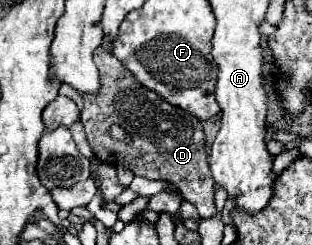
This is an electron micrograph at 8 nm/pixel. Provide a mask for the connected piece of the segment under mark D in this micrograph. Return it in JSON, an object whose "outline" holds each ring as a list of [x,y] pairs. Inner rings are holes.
{"outline":[[[99,46],[97,54],[95,54],[95,64],[97,64],[99,74],[101,74],[101,94],[97,98],[83,98],[85,106],[81,112],[81,122],[85,126],[87,140],[89,140],[93,154],[101,162],[107,162],[111,166],[121,164],[121,166],[131,168],[135,176],[145,176],[149,180],[163,180],[163,182],[171,182],[171,184],[179,186],[181,198],[191,202],[197,208],[201,218],[215,216],[215,204],[213,204],[213,184],[215,182],[211,178],[209,164],[207,164],[205,134],[203,134],[201,122],[197,118],[193,118],[191,114],[177,110],[175,106],[171,106],[169,102],[165,102],[161,96],[153,94],[151,90],[145,90],[145,86],[141,86],[109,50]],[[113,124],[119,124],[131,136],[131,142],[113,140],[109,134],[109,128]]]}

